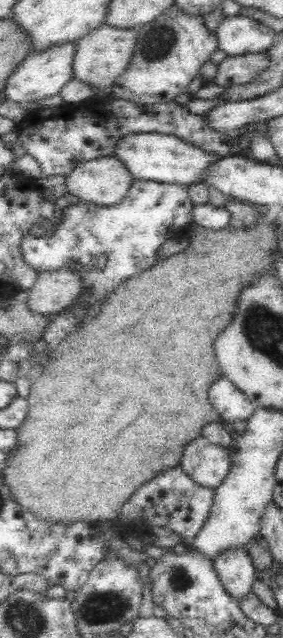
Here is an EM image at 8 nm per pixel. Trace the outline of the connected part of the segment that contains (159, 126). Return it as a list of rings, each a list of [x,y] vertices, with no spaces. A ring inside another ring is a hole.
[[[110,95],[105,100],[87,99],[81,104],[61,104],[57,107],[34,109],[29,112],[20,124],[17,124],[18,142],[21,147],[38,162],[42,175],[68,176],[75,165],[82,164],[100,157],[109,157],[113,155],[113,150],[118,139],[129,133],[150,133],[157,132],[168,136],[174,136],[180,141],[186,141],[187,144],[194,145],[211,155],[217,157],[231,156],[233,138],[232,134],[215,131],[207,125],[207,121],[202,119],[201,115],[195,115],[188,112],[186,105],[177,104],[174,100],[166,103],[155,103],[152,105],[137,104],[133,101],[120,99]]]

